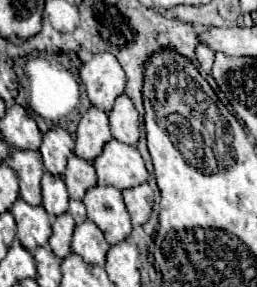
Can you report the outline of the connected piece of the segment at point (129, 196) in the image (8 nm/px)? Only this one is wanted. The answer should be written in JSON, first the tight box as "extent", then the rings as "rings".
{"extent":[122,183,154,225],"rings":[[[142,183],[142,185],[136,185],[136,187],[124,189],[122,195],[124,195],[126,209],[132,217],[132,225],[144,225],[150,217],[152,203],[154,203],[154,193],[152,193],[150,185]]]}

